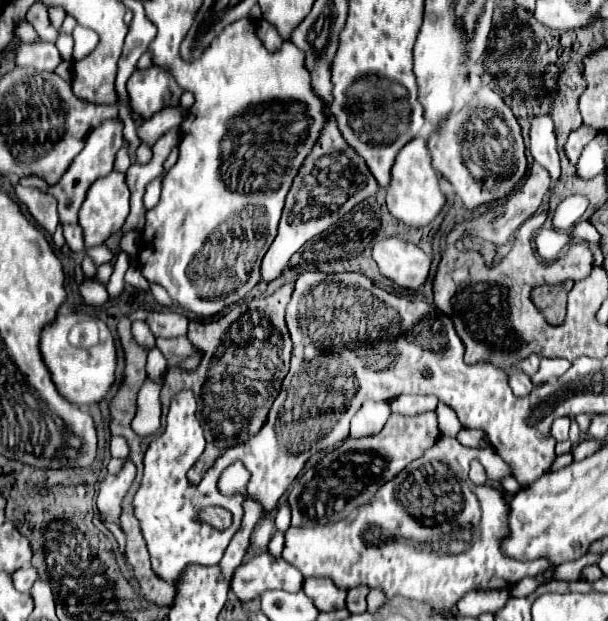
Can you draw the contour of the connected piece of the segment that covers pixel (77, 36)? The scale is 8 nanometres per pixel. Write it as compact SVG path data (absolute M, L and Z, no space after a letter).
M76 26L74 32L72 32L72 38L74 38L74 56L72 60L78 62L80 58L86 58L98 44L98 36L92 32L92 30L86 30L82 26Z

